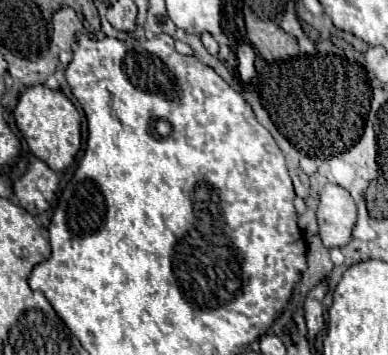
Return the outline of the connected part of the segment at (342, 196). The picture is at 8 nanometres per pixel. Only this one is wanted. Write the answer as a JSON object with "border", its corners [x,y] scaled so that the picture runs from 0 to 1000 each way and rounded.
{"border":[[[838,521],[822,544],[817,628],[822,668],[838,696],[889,696],[905,679],[905,651],[920,623],[920,583],[894,532]]]}

